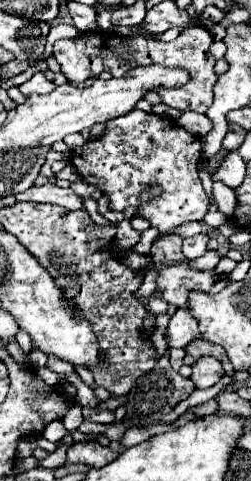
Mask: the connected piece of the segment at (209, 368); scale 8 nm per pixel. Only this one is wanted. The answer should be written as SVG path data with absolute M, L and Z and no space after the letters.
M201 357L197 365L191 365L191 369L193 369L191 381L195 383L197 389L207 389L225 375L221 361L213 357Z

